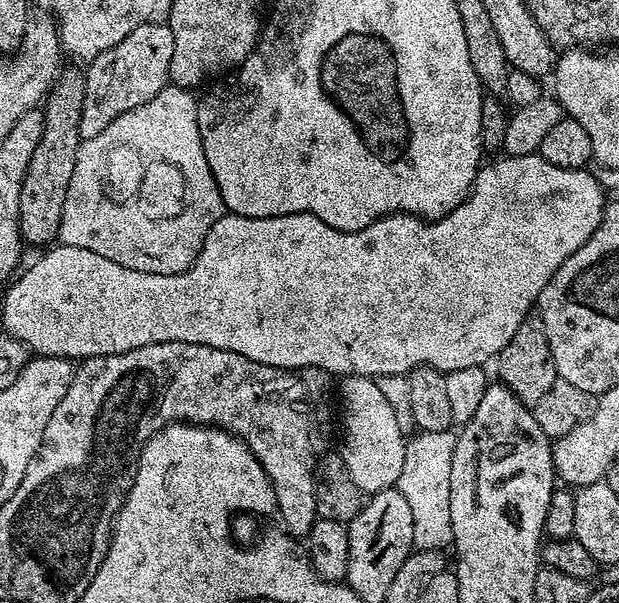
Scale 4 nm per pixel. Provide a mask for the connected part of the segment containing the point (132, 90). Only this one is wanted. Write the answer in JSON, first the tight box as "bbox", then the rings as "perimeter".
{"bbox":[81,22,173,139],"perimeter":[[[166,22],[137,25],[133,33],[125,37],[125,41],[117,41],[113,49],[105,49],[96,59],[90,60],[85,74],[85,105],[81,105],[81,137],[92,139],[102,133],[121,113],[129,113],[129,109],[137,109],[137,105],[145,105],[145,101],[153,101],[163,87],[168,86],[173,61],[173,33]]]}

